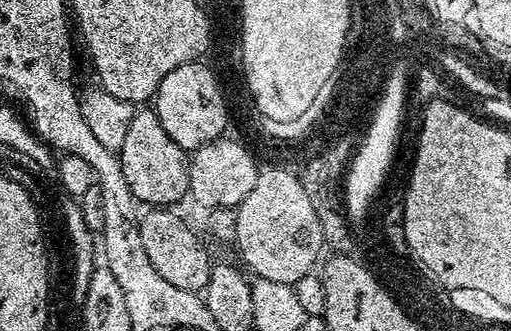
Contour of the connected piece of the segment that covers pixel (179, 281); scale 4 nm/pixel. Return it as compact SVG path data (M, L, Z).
M156 206L141 215L142 246L146 250L146 255L150 257L154 270L158 270L158 274L162 274L166 282L178 286L178 290L203 293L212 269L208 252L204 249L203 242L196 237L195 230L178 213L172 211L176 210Z

